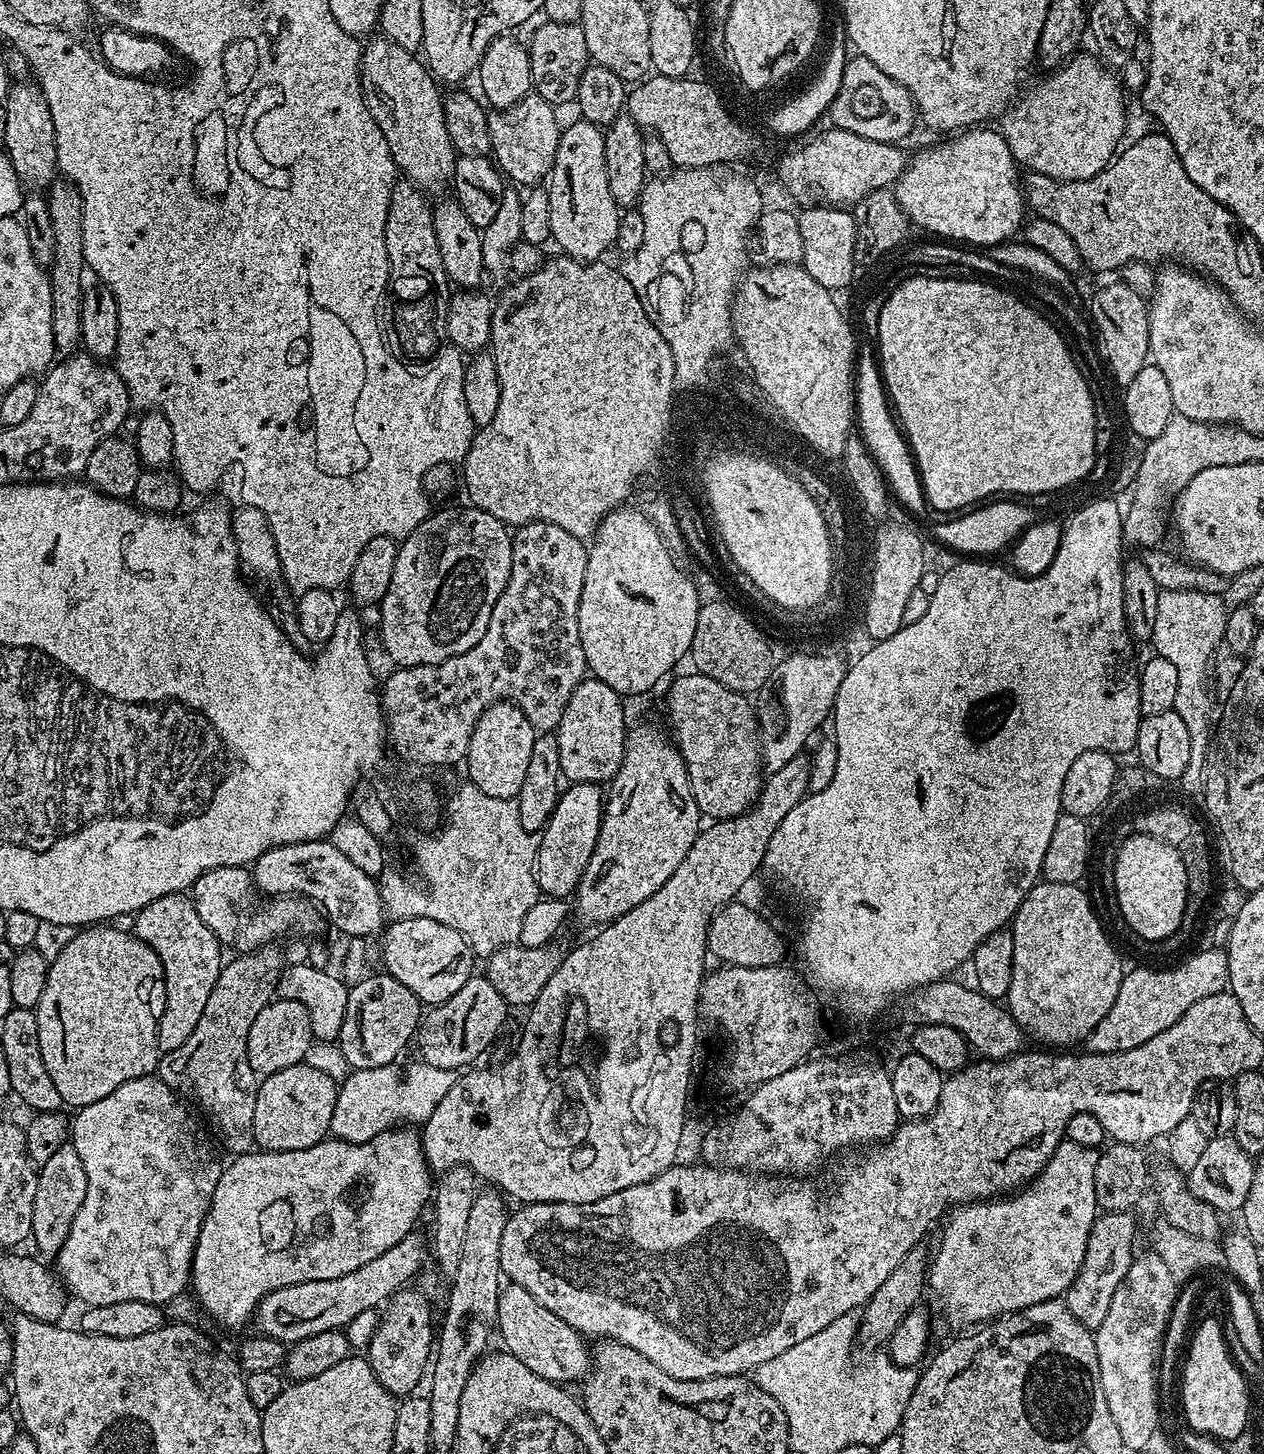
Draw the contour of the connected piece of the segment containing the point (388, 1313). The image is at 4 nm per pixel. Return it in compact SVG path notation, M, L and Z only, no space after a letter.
M401 1290L391 1297L390 1303L383 1309L384 1317L381 1318L380 1325L368 1344L366 1359L374 1370L378 1383L393 1398L413 1395L419 1389L416 1387L419 1386L420 1379L423 1376L425 1379L426 1369L434 1356L432 1307L427 1297L419 1291Z

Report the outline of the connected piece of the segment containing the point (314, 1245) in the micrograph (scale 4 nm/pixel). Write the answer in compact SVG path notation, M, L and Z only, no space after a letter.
M399 1126L378 1134L361 1144L350 1144L337 1138L326 1138L306 1150L286 1150L285 1152L266 1152L253 1150L237 1155L231 1165L225 1167L222 1178L218 1178L218 1186L214 1190L214 1198L210 1202L210 1210L202 1222L202 1230L198 1234L198 1242L192 1259L190 1292L197 1305L208 1311L220 1324L228 1328L240 1328L253 1319L258 1305L266 1294L274 1290L282 1290L282 1286L294 1286L307 1280L325 1280L326 1278L342 1278L342 1274L350 1274L358 1270L358 1266L366 1266L366 1262L378 1258L378 1254L386 1254L390 1246L398 1246L402 1238L406 1238L417 1227L416 1219L425 1215L434 1195L434 1173L424 1157L424 1141L421 1133L412 1126Z

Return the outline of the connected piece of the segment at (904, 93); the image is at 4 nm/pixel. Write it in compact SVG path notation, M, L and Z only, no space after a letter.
M856 54L848 60L842 73L841 86L835 95L833 104L827 110L827 119L831 127L850 130L850 134L858 134L862 138L870 138L874 142L894 144L904 142L918 124L918 109L912 101L912 95L890 74L882 74L870 58Z

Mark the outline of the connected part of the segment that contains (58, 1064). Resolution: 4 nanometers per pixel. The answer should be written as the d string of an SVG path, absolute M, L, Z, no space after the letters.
M84 926L77 931L75 938L66 943L66 948L62 950L58 958L48 965L48 977L46 978L46 990L42 990L42 998L35 1008L38 1018L38 1046L42 1046L42 1062L46 1062L46 1071L50 1073L50 1079L54 1082L54 1087L58 1089L58 1094L62 1094L65 1105L72 1110L79 1110L90 1106L90 1102L99 1102L101 1098L106 1098L106 1094L114 1094L122 1082L130 1082L134 1078L153 1075L160 1067L160 1043L158 1042L158 1012L152 1009L152 991L157 991L158 985L164 979L162 962L158 954L146 942L142 942L131 931L124 931L115 926Z

